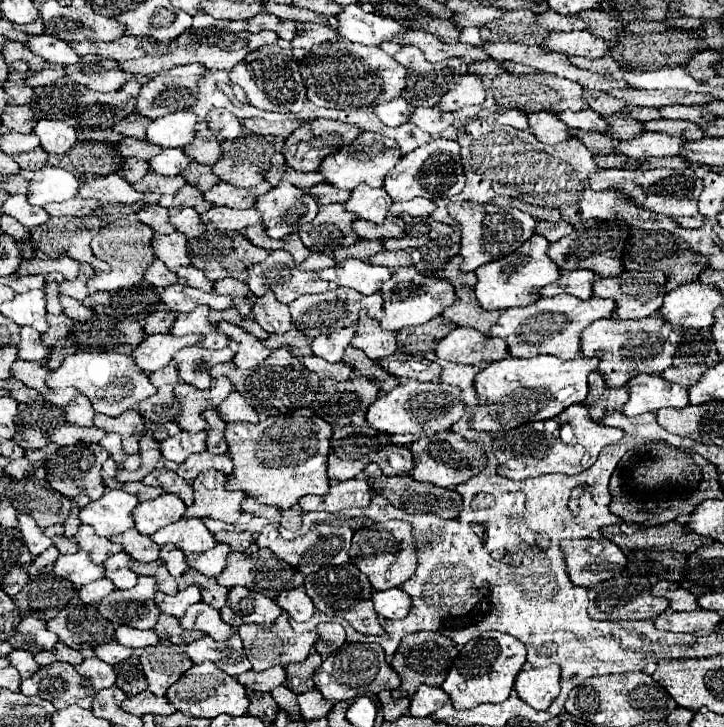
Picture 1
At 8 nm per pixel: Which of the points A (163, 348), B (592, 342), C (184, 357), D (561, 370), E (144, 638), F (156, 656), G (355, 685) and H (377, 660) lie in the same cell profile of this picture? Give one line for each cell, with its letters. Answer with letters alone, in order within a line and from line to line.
A
B
C
D
E
F
G H

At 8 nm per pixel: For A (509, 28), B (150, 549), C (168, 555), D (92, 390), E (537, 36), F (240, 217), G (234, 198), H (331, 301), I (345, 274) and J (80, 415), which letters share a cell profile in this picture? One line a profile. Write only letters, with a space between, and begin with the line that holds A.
A E
B
C
D
F
G
H
I
J

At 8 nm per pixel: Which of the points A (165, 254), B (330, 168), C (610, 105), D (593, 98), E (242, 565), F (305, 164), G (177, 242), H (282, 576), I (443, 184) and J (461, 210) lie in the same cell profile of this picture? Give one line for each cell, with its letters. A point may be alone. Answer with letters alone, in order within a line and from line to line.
A G
B
C D
E H
F
I
J

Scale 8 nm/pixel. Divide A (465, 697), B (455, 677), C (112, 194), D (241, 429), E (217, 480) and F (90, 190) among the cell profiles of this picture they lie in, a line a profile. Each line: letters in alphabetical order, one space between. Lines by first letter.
A B
C F
D
E

